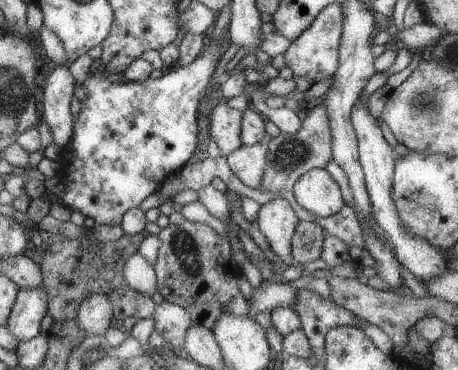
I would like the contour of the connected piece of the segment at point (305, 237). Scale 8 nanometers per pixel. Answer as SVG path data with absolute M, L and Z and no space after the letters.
M299 221L291 238L291 257L295 264L320 259L325 236L319 224Z

